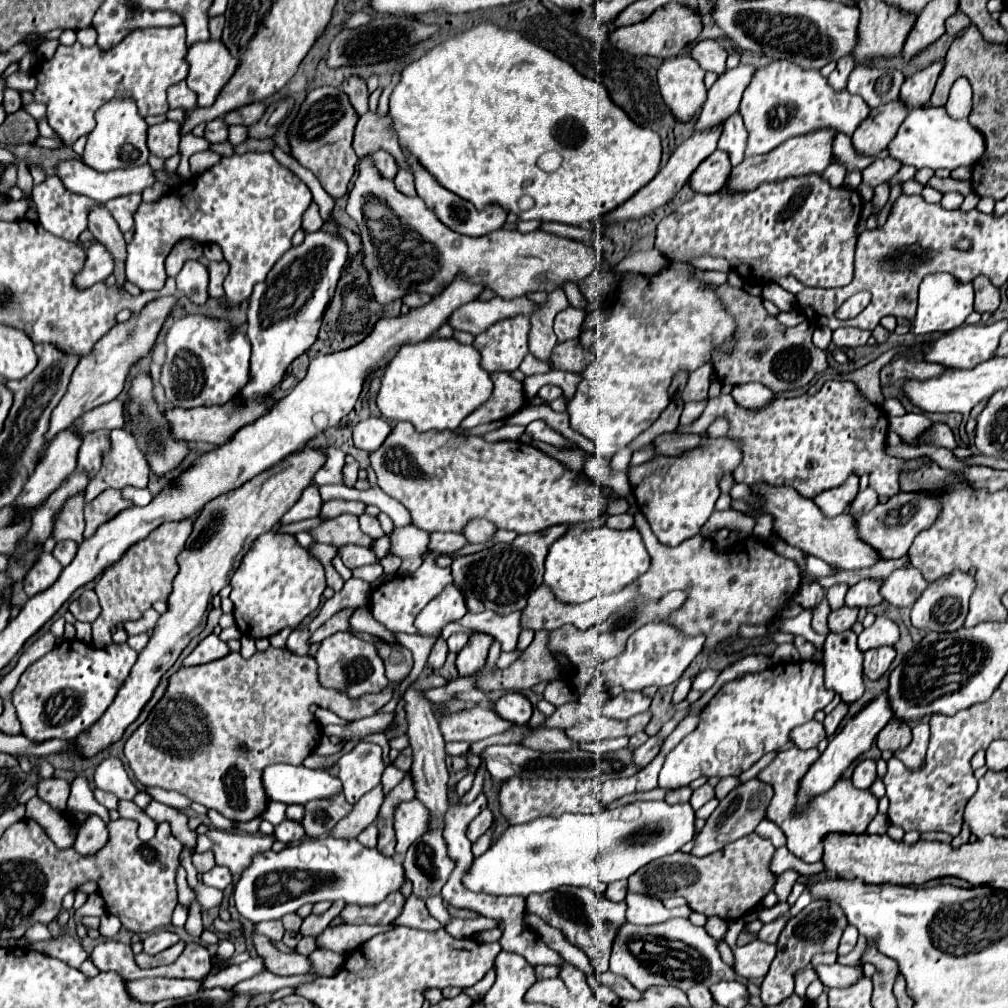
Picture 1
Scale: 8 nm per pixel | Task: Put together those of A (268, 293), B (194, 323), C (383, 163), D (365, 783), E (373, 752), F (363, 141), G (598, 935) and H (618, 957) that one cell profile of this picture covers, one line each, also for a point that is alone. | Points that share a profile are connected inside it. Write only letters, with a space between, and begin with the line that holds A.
A
B
C
D E
F
G
H

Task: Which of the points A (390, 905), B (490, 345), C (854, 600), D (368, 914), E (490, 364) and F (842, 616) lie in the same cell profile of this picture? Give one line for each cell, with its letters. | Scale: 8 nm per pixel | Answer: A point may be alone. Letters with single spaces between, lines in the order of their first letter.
A D
B E
C
F

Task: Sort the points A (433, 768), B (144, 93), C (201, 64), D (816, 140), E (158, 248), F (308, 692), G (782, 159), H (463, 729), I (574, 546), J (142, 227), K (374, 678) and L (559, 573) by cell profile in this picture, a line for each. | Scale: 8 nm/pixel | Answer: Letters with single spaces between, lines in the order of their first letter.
A
B
C
D G
E J
F
H
I L
K

